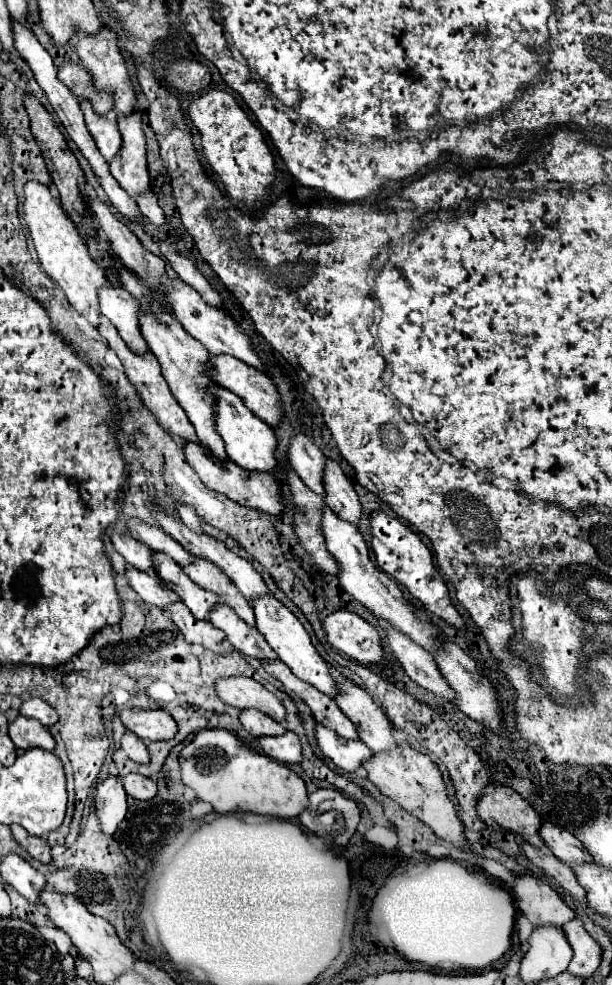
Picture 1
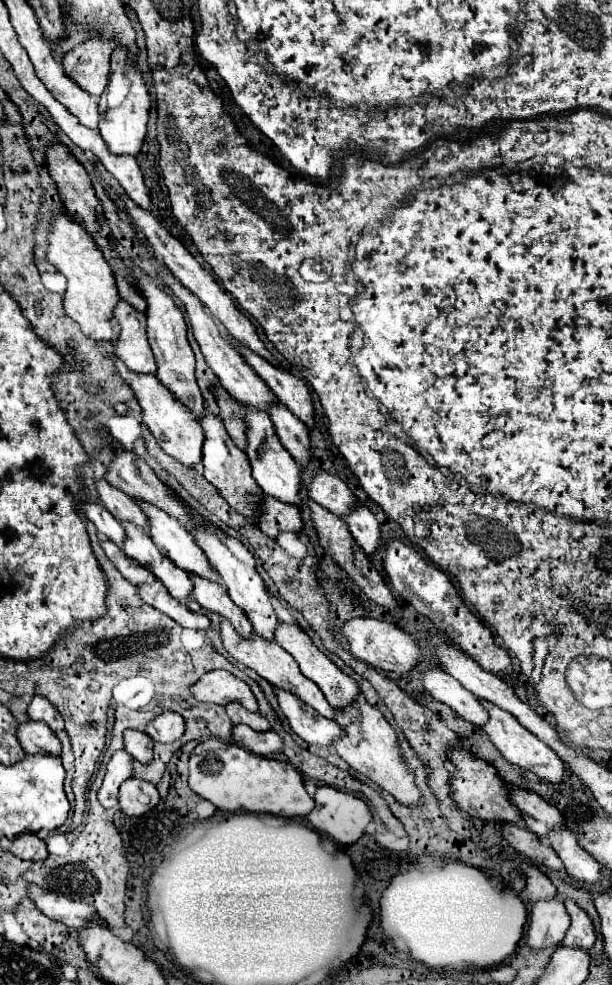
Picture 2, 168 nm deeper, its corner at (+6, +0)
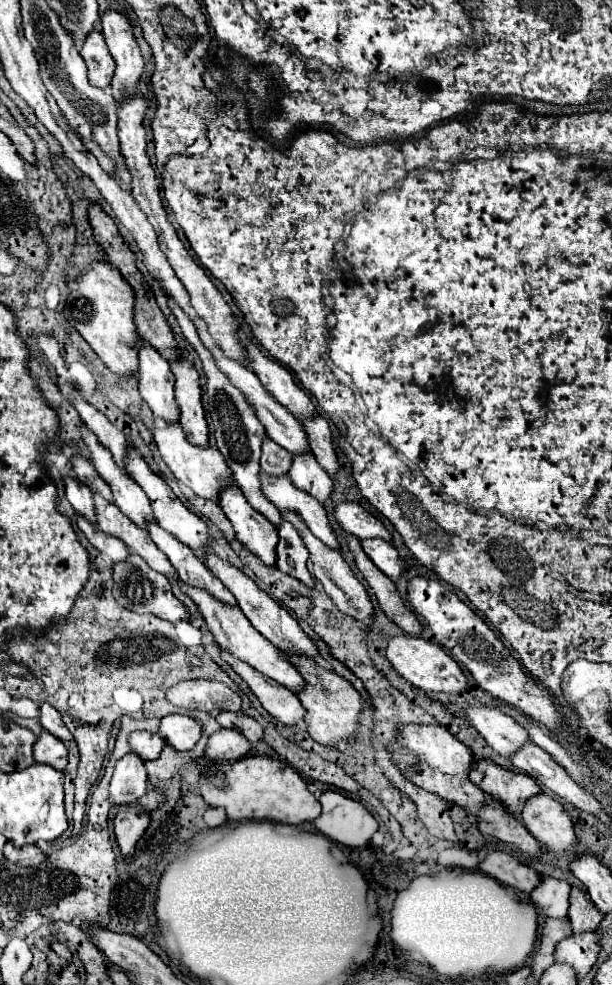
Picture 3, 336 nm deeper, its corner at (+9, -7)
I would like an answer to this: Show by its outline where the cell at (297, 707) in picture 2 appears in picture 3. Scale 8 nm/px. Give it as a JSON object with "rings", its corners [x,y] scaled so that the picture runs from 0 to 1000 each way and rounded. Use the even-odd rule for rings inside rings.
{"rings":[[[363,661],[363,669],[379,675],[379,679],[405,693],[412,704],[422,708],[428,718],[458,734],[464,736],[497,736],[500,720],[493,718],[490,710],[467,697],[454,695],[441,687],[415,681],[408,675],[395,673],[392,669],[379,667],[376,663]]]}

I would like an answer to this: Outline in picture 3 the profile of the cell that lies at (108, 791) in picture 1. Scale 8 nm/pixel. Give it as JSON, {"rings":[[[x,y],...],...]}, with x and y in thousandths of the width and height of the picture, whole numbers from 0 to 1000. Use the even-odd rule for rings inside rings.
{"rings":[[[206,764],[186,777],[186,785],[180,791],[180,819],[222,815],[232,807],[239,807],[235,793],[235,773],[219,764]]]}

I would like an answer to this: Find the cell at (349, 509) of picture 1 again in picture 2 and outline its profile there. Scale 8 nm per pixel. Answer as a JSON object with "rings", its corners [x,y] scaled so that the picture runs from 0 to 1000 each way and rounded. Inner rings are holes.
{"rings":[[[583,514],[570,524],[560,524],[560,528],[570,534],[570,540],[577,542],[580,550],[609,564],[623,554],[623,534],[616,526],[606,522],[603,516]]]}

